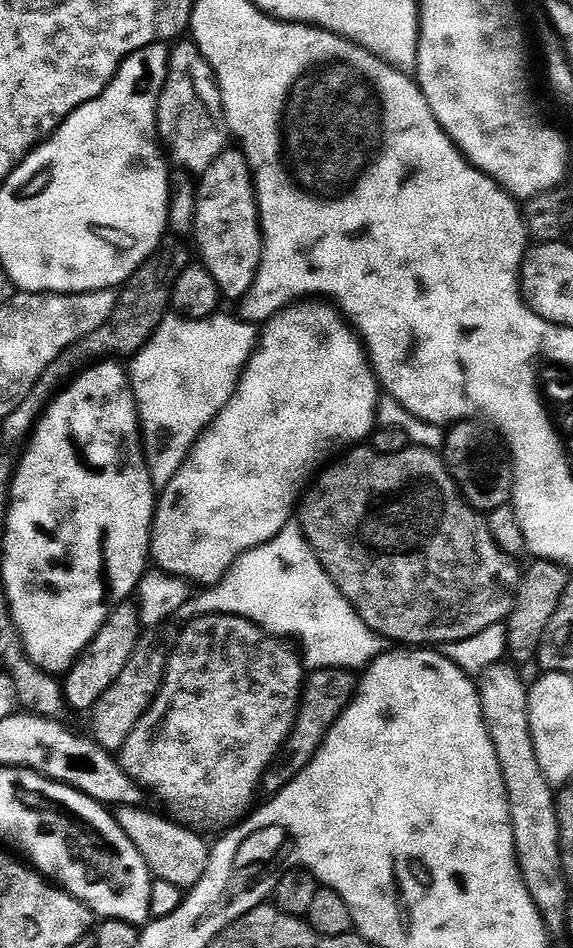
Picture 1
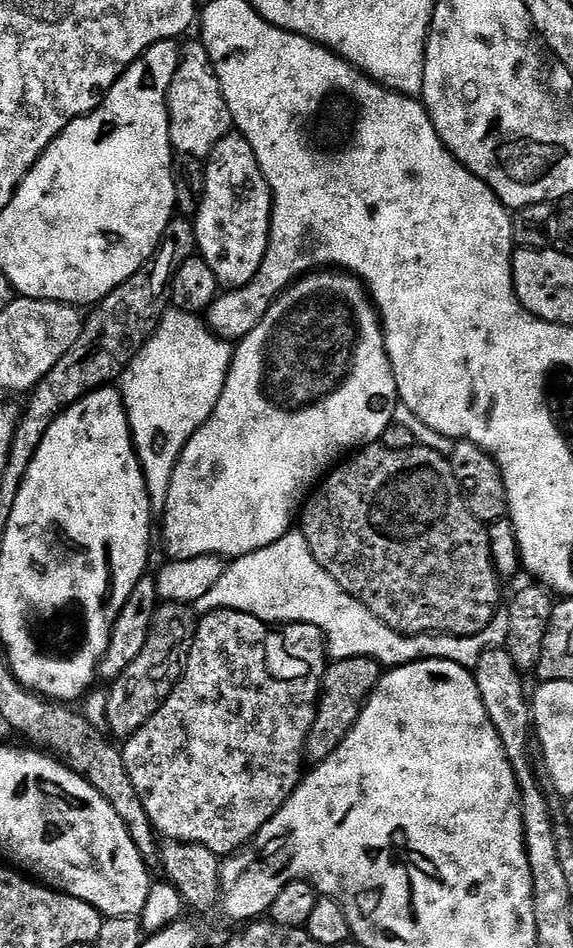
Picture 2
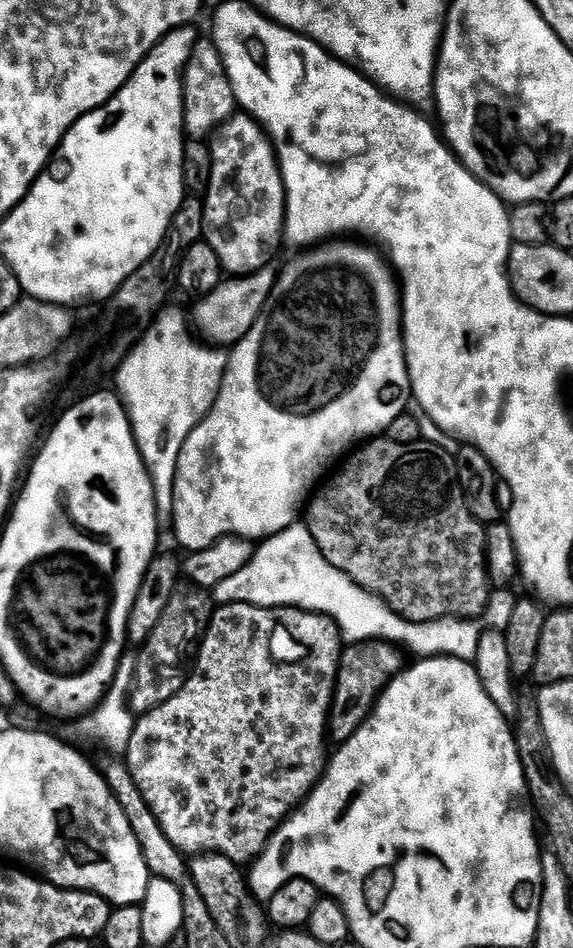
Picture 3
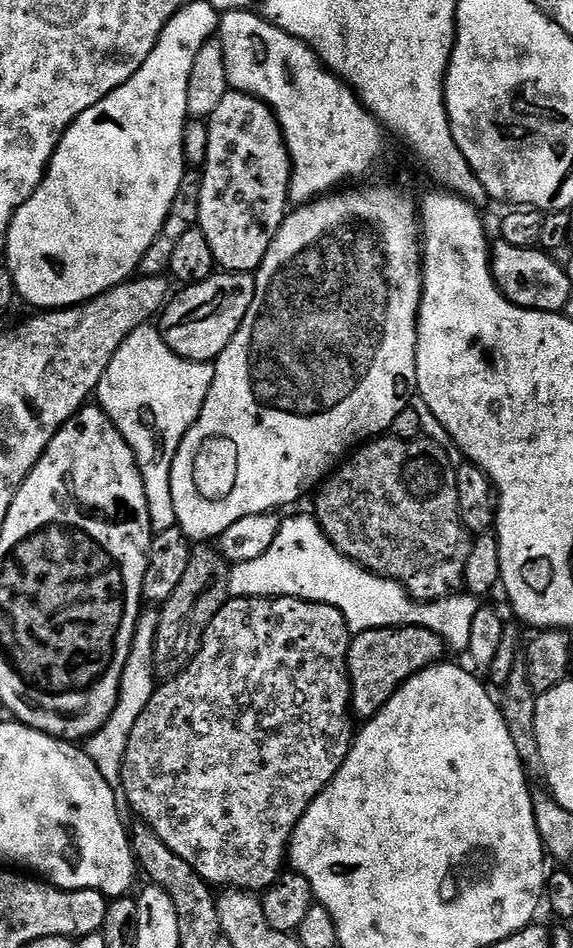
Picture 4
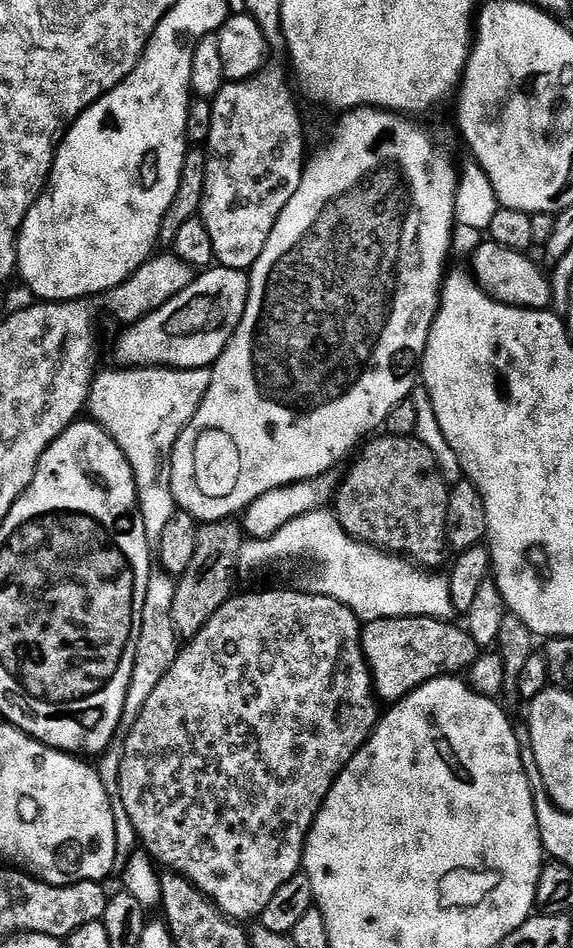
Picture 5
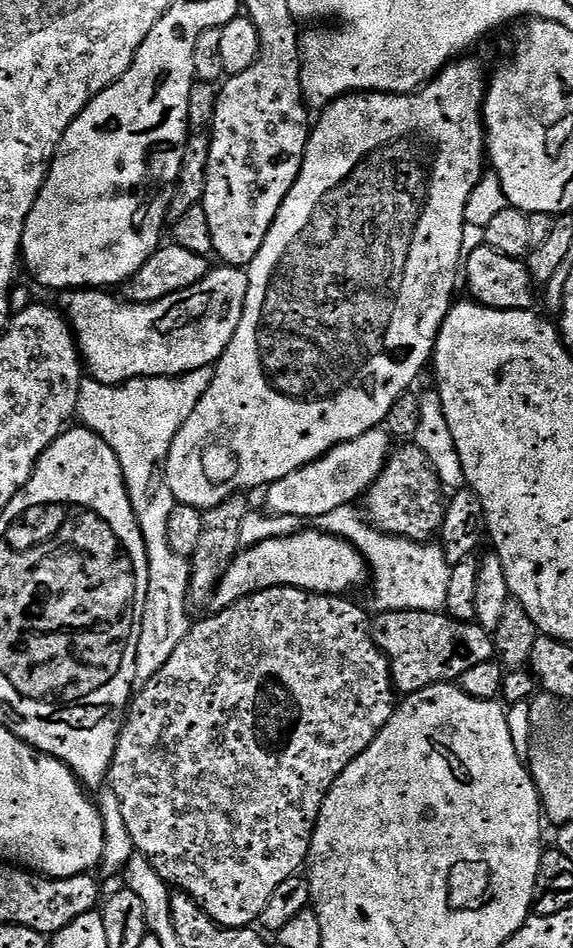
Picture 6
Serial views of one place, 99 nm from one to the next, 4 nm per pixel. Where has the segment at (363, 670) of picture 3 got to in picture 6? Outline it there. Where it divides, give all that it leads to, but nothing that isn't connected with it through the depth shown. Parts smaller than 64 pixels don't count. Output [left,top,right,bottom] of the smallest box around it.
[371,611,497,694]

